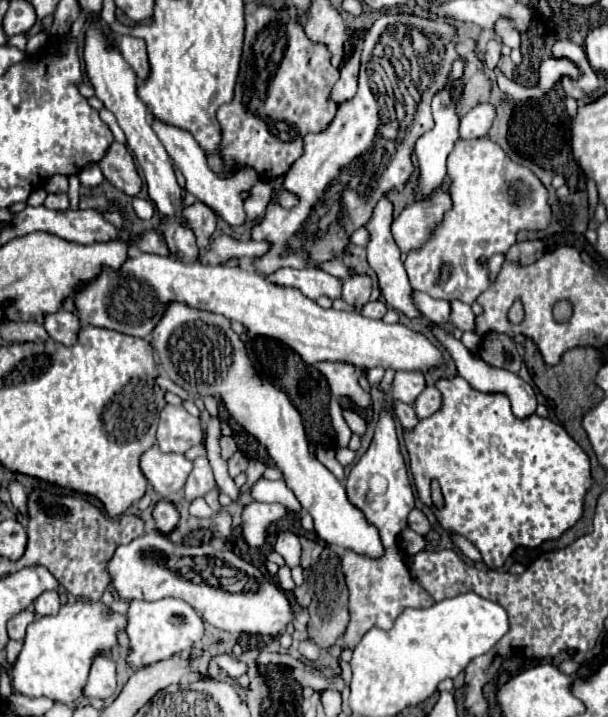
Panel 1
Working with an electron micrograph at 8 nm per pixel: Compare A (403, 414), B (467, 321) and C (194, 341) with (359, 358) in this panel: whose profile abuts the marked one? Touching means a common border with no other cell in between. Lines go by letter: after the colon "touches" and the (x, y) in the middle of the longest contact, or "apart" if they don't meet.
A: apart
B: apart
C: touches (191, 308)

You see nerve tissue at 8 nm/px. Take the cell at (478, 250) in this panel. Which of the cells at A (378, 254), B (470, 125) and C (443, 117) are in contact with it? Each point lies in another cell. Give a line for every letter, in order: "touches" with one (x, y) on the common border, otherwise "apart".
A: touches (408, 276)
B: touches (472, 139)
C: touches (447, 159)

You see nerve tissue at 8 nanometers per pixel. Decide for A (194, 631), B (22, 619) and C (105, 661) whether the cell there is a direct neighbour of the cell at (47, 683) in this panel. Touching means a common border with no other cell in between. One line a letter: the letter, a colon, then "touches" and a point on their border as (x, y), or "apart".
A: touches (125, 620)
B: touches (25, 630)
C: touches (90, 666)

